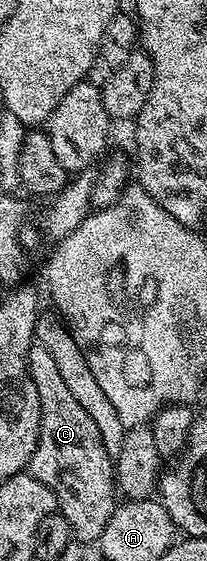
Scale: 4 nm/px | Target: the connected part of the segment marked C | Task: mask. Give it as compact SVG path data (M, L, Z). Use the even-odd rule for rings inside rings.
M33 345L28 354L28 372L40 398L40 439L26 468L27 474L42 481L60 501L71 497L75 483L80 486L84 499L106 494L108 486L111 488L114 483L114 460L106 453L94 421L90 421L86 409L78 405L74 393L70 393L70 385L62 381L54 357L50 357L44 347Z

